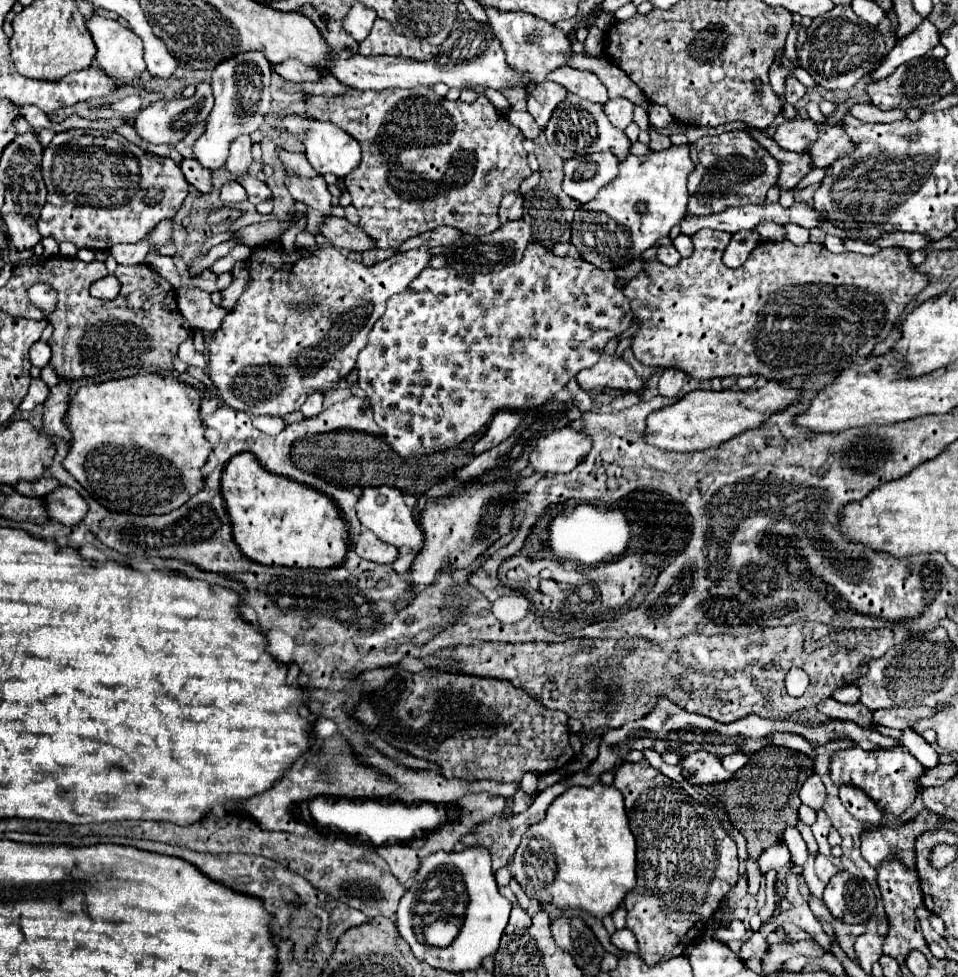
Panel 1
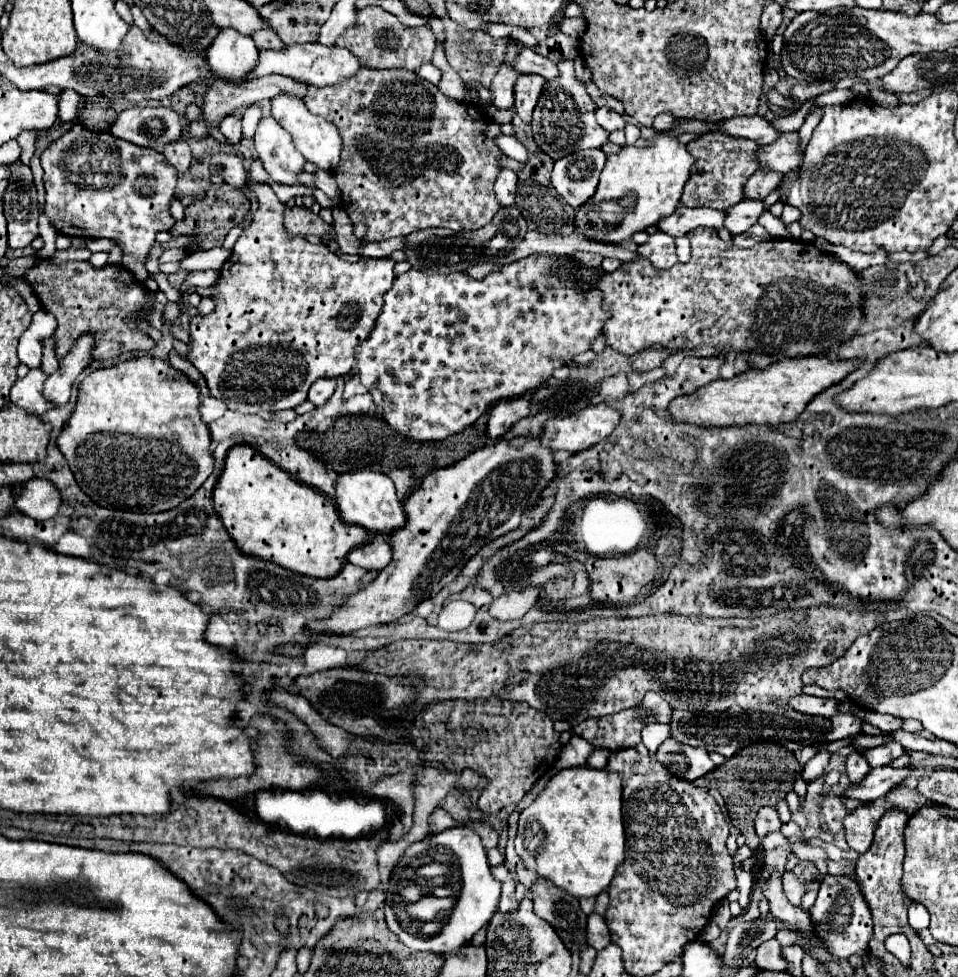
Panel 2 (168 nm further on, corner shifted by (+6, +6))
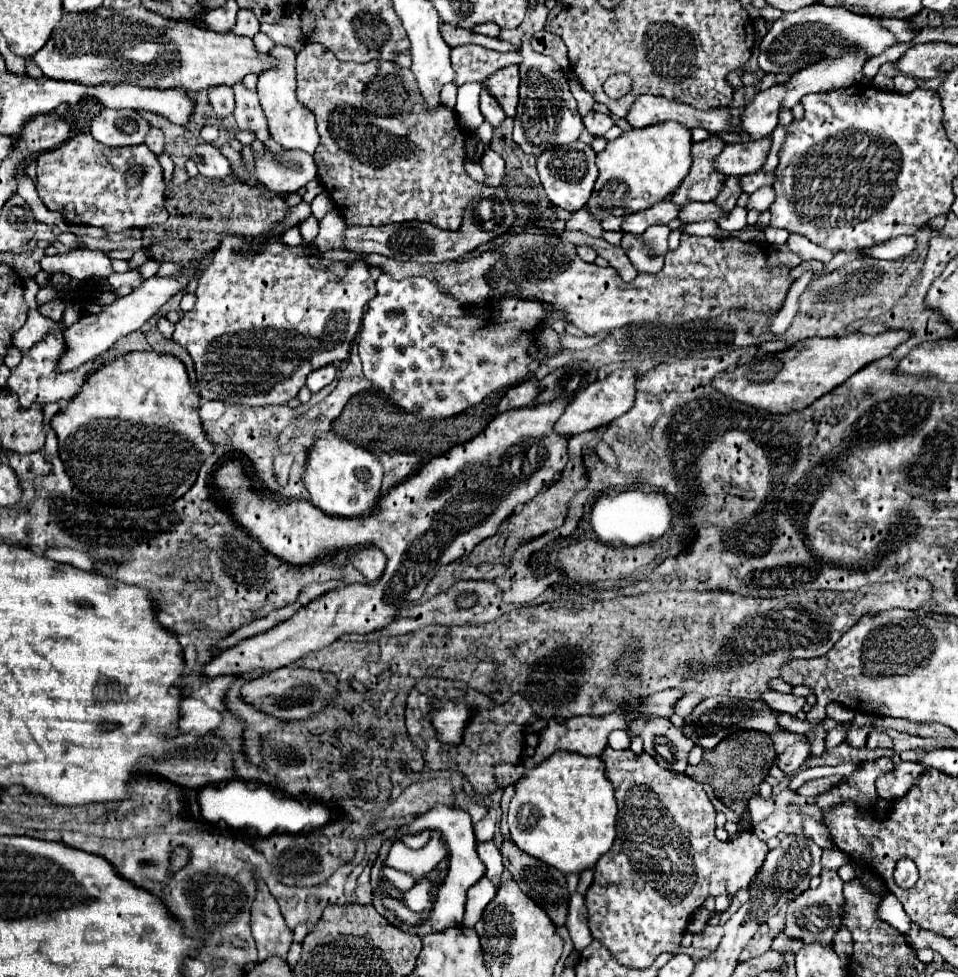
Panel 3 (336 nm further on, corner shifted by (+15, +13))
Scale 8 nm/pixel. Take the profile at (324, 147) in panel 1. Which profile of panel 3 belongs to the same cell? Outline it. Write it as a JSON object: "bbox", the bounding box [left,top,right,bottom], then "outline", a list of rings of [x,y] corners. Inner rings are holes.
{"bbox":[257,46,321,154],"outline":[[[274,46],[271,52],[273,58],[277,58],[277,68],[259,74],[257,82],[257,94],[269,122],[271,138],[287,150],[293,148],[303,150],[307,154],[315,154],[317,146],[321,144],[321,136],[317,132],[315,114],[309,114],[309,110],[301,106],[301,102],[297,102],[295,98],[295,52],[288,46]]]}

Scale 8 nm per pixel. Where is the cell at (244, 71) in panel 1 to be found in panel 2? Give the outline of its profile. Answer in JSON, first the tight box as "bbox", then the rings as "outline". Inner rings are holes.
{"bbox":[208,29,258,83],"outline":[[[220,29],[218,37],[210,43],[208,63],[212,73],[226,81],[240,83],[256,65],[258,49],[252,37],[238,33],[236,29]]]}

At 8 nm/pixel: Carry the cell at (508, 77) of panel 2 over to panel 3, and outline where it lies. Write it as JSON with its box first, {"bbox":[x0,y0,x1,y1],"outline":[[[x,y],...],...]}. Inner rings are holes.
{"bbox":[481,84,505,126],"outline":[[[485,84],[481,88],[481,114],[485,116],[485,120],[491,126],[499,126],[503,122],[503,118],[505,118],[503,108],[499,106],[499,102],[493,98],[493,94],[489,92],[489,88]]]}

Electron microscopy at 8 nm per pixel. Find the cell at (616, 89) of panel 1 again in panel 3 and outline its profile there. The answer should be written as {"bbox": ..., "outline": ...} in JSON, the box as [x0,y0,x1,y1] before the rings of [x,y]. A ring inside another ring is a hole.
{"bbox":[715,176,743,210],"outline":[[[729,176],[725,180],[725,186],[723,186],[721,194],[715,198],[715,202],[719,206],[725,206],[725,210],[733,210],[739,196],[741,196],[741,192],[743,192],[741,190],[741,176]]]}

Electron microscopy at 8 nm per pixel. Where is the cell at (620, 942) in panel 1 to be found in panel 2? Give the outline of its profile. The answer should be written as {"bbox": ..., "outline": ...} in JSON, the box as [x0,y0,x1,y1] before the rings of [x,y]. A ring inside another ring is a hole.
{"bbox":[586,913,610,951],"outline":[[[598,913],[588,915],[586,937],[588,937],[588,945],[594,947],[596,951],[604,949],[610,943],[610,933],[608,933],[608,927],[606,927],[606,921],[602,915],[598,915]]]}

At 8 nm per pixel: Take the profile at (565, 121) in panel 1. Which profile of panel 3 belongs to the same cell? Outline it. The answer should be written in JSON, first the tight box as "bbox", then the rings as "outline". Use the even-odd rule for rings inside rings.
{"bbox":[513,34,585,156],"outline":[[[527,34],[523,38],[519,52],[523,56],[523,62],[519,64],[521,86],[519,86],[519,106],[517,106],[517,114],[515,114],[513,140],[527,154],[533,154],[533,156],[543,154],[545,150],[551,150],[557,144],[561,146],[561,144],[579,140],[585,126],[577,112],[577,100],[573,98],[573,94],[569,90],[565,72],[555,64],[555,60],[551,56],[531,50]]]}

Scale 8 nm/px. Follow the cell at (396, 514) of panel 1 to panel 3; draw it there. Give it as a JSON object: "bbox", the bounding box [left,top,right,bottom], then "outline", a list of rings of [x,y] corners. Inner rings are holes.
{"bbox":[303,432,383,518],"outline":[[[323,432],[311,446],[311,456],[307,460],[303,482],[311,494],[311,504],[321,508],[329,516],[357,518],[377,512],[377,504],[381,498],[383,470],[375,454],[359,446],[353,446],[351,442],[343,440],[333,432]]]}

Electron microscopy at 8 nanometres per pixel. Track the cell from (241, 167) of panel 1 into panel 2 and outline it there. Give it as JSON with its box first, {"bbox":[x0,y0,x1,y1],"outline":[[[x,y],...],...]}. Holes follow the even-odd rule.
{"bbox":[220,113,242,143],"outline":[[[230,113],[222,119],[220,123],[220,131],[222,135],[226,137],[226,143],[238,143],[240,137],[242,137],[242,129],[240,129],[240,121],[242,121],[242,115],[240,113]]]}

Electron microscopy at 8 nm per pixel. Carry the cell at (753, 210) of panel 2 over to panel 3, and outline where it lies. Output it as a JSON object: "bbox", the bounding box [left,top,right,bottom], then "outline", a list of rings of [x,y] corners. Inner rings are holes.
{"bbox":[681,202,729,222],"outline":[[[689,202],[685,206],[685,214],[681,214],[681,222],[701,222],[701,220],[721,220],[729,216],[727,210],[723,210],[721,206],[717,206],[715,202]]]}

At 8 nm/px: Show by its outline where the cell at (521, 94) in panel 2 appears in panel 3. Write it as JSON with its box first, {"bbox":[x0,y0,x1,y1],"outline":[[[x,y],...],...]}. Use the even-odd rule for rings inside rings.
{"bbox":[485,66,521,116],"outline":[[[509,66],[505,70],[497,70],[497,74],[493,74],[489,82],[485,82],[489,92],[493,92],[493,96],[497,98],[507,116],[515,116],[519,102],[519,80],[521,80],[519,68]]]}

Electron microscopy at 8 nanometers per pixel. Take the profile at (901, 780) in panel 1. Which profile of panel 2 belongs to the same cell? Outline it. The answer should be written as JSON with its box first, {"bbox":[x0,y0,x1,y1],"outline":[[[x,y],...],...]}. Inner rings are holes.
{"bbox":[864,741,904,767],"outline":[[[894,741],[864,751],[870,767],[884,767],[884,765],[888,765],[892,759],[900,757],[902,753],[904,753],[904,747],[902,747],[902,745],[896,745]]]}

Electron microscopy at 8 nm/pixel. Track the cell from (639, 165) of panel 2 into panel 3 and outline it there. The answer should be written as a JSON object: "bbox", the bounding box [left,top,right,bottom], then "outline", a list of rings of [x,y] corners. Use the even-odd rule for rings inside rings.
{"bbox":[585,122,691,220],"outline":[[[677,122],[629,130],[611,140],[607,148],[597,154],[595,164],[599,176],[585,208],[595,220],[603,220],[609,214],[629,216],[659,204],[683,182],[691,168],[691,132]]]}

